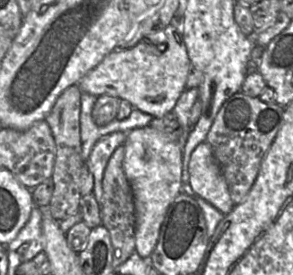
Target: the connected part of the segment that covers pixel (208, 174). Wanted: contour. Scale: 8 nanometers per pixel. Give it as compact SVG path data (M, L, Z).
M207 142L199 144L189 160L189 184L201 198L227 215L234 208L227 182Z

